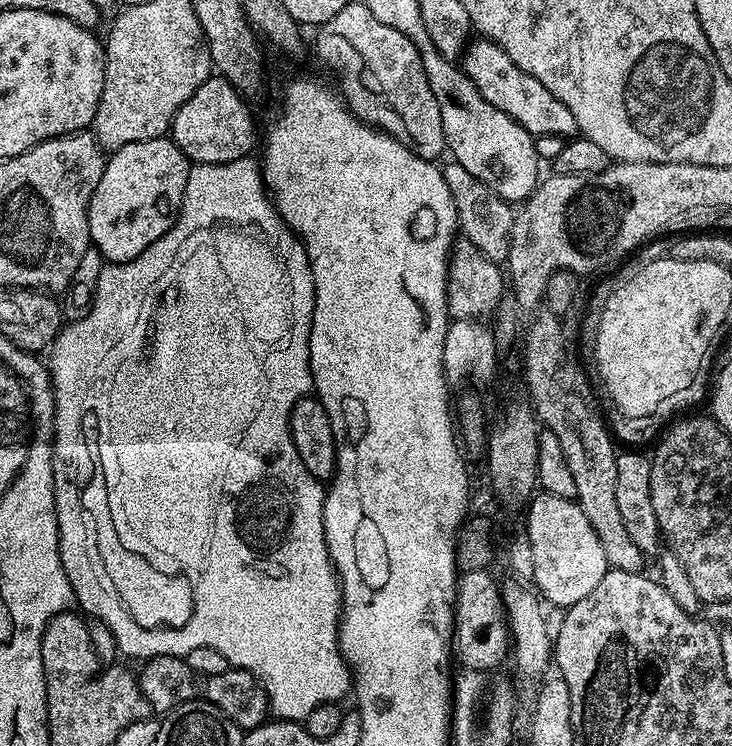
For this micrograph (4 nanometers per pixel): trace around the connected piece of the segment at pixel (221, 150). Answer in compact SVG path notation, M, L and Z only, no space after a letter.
M213 74L182 102L172 120L170 138L192 164L225 164L243 156L251 157L256 144L256 120L247 103L229 80Z

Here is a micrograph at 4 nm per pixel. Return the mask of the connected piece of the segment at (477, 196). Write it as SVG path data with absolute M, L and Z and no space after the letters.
M448 162L448 165L443 165L442 171L446 186L450 186L450 194L454 198L456 223L463 239L474 242L474 246L478 246L478 250L482 250L486 258L497 262L507 261L514 219L513 205L499 197L461 164Z

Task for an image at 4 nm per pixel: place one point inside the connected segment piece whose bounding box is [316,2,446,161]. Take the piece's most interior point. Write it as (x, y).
(382, 80)

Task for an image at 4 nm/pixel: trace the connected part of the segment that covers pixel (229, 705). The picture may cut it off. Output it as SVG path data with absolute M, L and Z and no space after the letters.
M154 656L138 672L140 689L153 713L171 712L179 704L190 700L204 700L207 704L218 706L240 727L241 730L257 728L269 719L268 695L254 677L240 668L229 667L228 671L213 676L198 676L192 673L187 659L179 656Z

